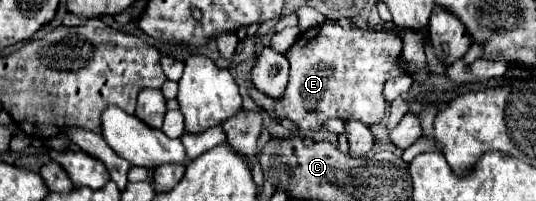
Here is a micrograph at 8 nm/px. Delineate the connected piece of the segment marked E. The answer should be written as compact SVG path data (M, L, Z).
M323 23L313 29L307 29L299 35L291 49L287 49L287 61L291 65L289 71L289 85L285 89L283 101L273 101L261 91L251 89L251 97L259 109L267 111L273 121L291 119L303 131L321 131L327 119L343 119L343 121L361 121L363 125L371 127L379 123L385 115L385 101L383 101L383 85L391 77L405 75L405 69L399 65L399 57L403 55L403 41L392 33L373 33L373 31L347 27L341 23Z

